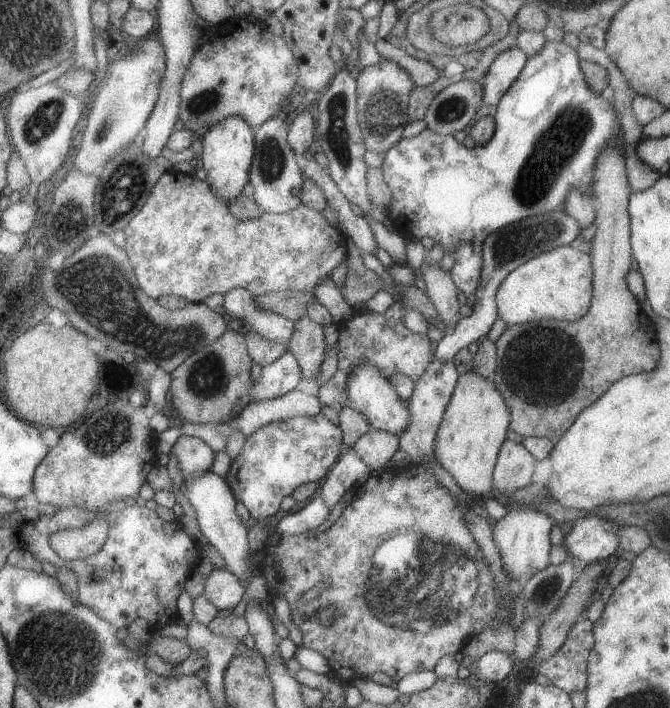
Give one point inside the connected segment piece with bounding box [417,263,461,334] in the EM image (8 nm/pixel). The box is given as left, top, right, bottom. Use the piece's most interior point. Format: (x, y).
(440, 289)

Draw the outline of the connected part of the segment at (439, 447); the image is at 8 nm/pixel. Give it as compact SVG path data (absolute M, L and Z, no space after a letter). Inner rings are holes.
M472 369L458 375L435 435L434 452L442 469L473 503L493 493L492 470L509 422L509 410L491 377L477 376Z

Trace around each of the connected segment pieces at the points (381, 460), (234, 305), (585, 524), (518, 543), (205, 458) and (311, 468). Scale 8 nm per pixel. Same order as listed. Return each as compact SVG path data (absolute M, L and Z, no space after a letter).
M371 428L369 432L363 433L363 436L359 436L351 448L370 471L382 470L386 469L387 462L398 449L398 437Z
M234 288L222 294L223 302L220 311L227 319L237 319L241 322L242 332L259 334L265 340L281 342L287 347L294 329L294 322L289 319L259 308L252 294L242 288Z
M581 516L573 522L562 545L573 560L581 565L617 557L619 553L619 524L599 518Z
M518 506L491 525L493 542L499 550L505 576L511 576L519 584L523 584L530 576L550 563L549 551L552 544L549 542L549 531L555 522L552 518L547 518L543 512L531 506Z
M180 435L169 452L175 456L183 477L210 473L215 452L200 438Z
M321 413L272 422L245 437L241 452L231 460L225 482L236 502L241 502L251 518L260 523L261 519L279 510L281 500L289 496L297 485L320 483L340 457L343 444L339 426L332 424Z

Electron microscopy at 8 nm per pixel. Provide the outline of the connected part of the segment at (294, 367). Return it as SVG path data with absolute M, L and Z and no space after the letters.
M285 351L277 360L260 369L259 378L253 381L249 390L251 402L283 396L291 392L302 378L297 360L289 351Z

